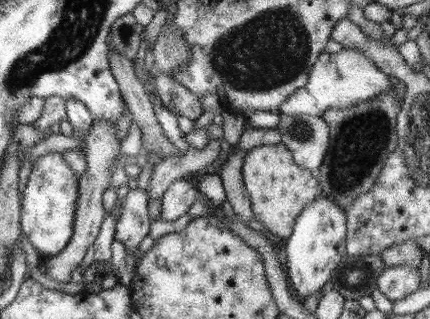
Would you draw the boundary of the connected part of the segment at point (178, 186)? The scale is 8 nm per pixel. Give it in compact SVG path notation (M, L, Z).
M179 179L169 185L168 191L163 195L160 219L163 221L176 221L184 216L189 207L195 203L198 191L184 179Z

